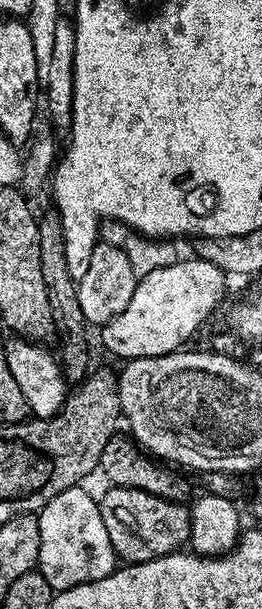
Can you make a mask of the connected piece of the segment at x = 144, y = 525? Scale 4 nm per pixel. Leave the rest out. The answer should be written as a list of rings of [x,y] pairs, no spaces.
[[[116,486],[106,487],[106,492],[99,496],[99,503],[101,506],[101,513],[103,514],[103,524],[107,526],[107,532],[111,538],[111,544],[118,557],[122,561],[128,562],[129,564],[142,564],[148,560],[154,560],[156,556],[170,556],[172,552],[184,549],[189,542],[189,509],[184,503],[174,502],[172,500],[164,500],[159,498],[155,494],[147,494],[143,490],[135,490],[134,488],[119,488]]]

